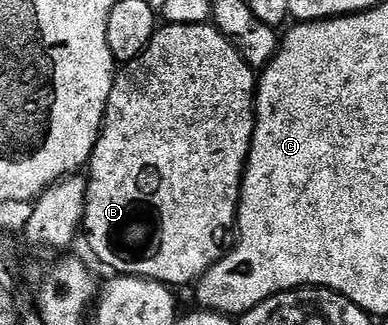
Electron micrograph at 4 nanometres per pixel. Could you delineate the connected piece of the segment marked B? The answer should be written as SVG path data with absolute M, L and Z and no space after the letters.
M206 23L165 24L154 33L147 48L137 58L124 63L116 71L111 96L107 100L105 121L101 135L89 157L87 181L89 187L85 193L85 216L83 234L89 237L89 246L93 254L105 266L121 276L135 278L154 278L170 288L196 283L223 256L221 245L225 242L225 233L231 230L237 216L237 203L241 201L241 177L245 174L245 161L249 158L249 145L253 143L253 129L257 123L258 75L248 66L237 50L237 45L216 26Z

